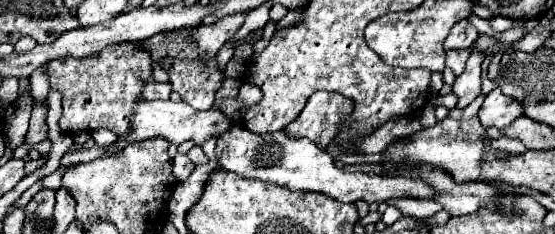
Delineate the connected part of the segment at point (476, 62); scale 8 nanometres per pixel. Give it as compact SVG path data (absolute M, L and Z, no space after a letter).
M470 45L470 57L466 61L466 69L462 75L456 77L456 83L454 83L454 93L458 95L458 107L466 107L472 99L476 99L480 95L480 85L482 85L482 79L480 79L480 67L482 67L482 61L484 61L484 51L480 51L476 45Z

